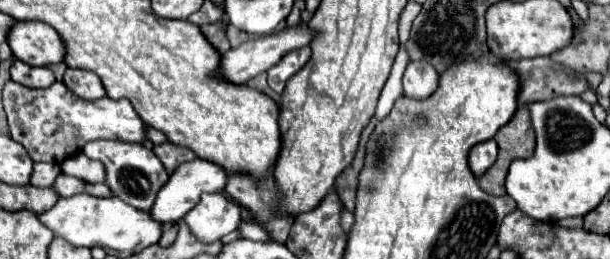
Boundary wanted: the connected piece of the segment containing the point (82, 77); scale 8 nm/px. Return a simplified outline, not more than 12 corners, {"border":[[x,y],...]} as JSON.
{"border":[[67,68],[63,82],[83,100],[105,96],[99,76]]}

